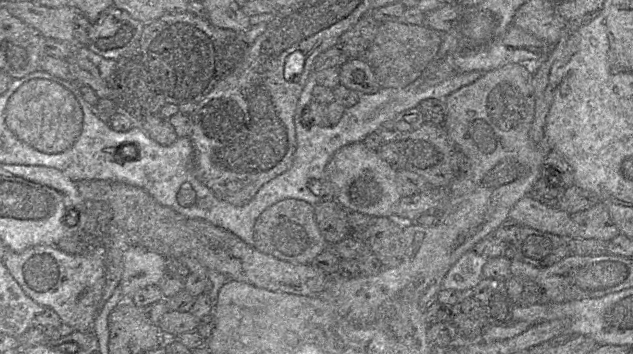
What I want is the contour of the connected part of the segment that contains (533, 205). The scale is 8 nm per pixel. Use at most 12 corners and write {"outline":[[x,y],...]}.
{"outline":[[531,195],[513,206],[520,226],[567,237],[571,215]]}

